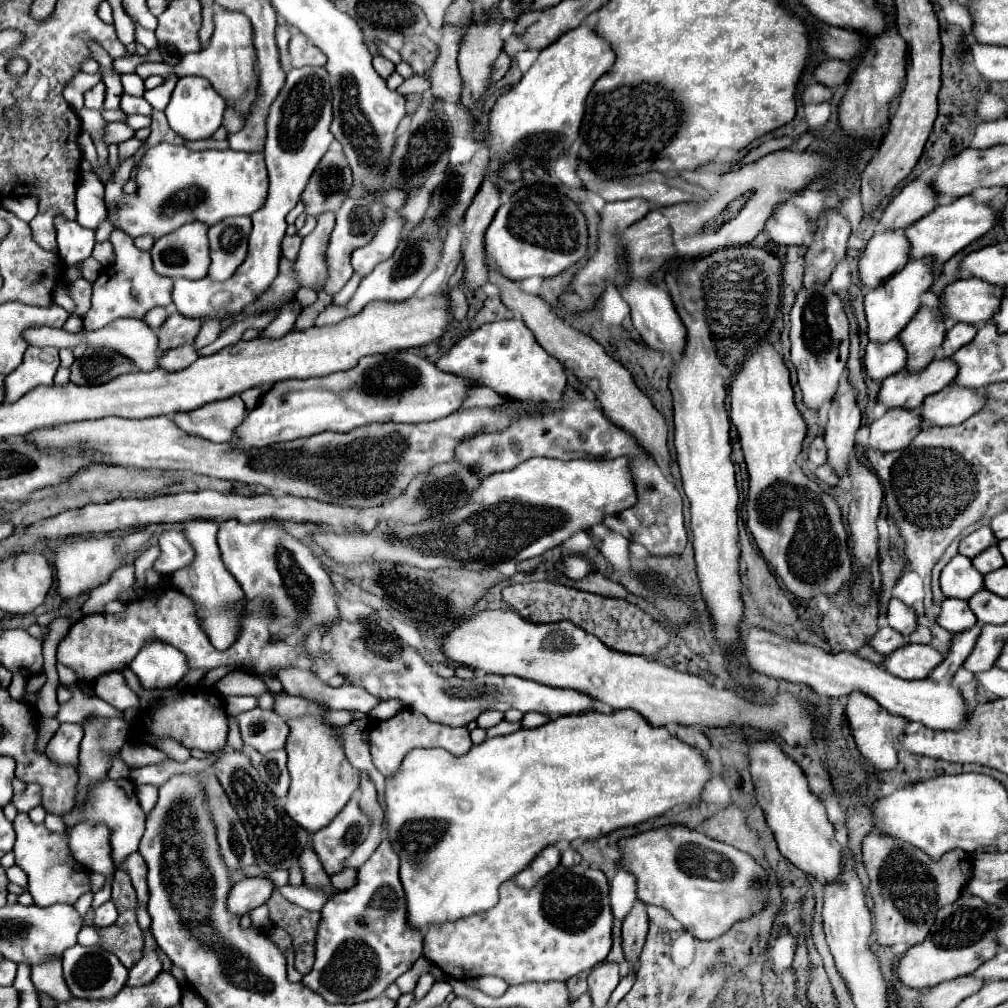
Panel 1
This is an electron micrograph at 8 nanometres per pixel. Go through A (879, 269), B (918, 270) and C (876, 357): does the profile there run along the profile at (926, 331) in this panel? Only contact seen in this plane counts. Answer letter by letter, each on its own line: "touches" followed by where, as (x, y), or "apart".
A: apart
B: touches (908, 321)
C: touches (905, 351)

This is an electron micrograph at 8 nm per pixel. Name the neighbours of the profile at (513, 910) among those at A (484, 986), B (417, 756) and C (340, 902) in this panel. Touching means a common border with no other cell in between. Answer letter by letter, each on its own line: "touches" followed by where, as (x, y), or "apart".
A: touches (492, 975)
B: touches (473, 914)
C: touches (422, 944)

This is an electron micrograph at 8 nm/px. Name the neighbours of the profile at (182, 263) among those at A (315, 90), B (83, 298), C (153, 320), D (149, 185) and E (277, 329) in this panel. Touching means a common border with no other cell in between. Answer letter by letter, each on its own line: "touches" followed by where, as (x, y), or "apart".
A: touches (189, 279)
B: apart
C: apart
D: touches (182, 225)
E: apart

